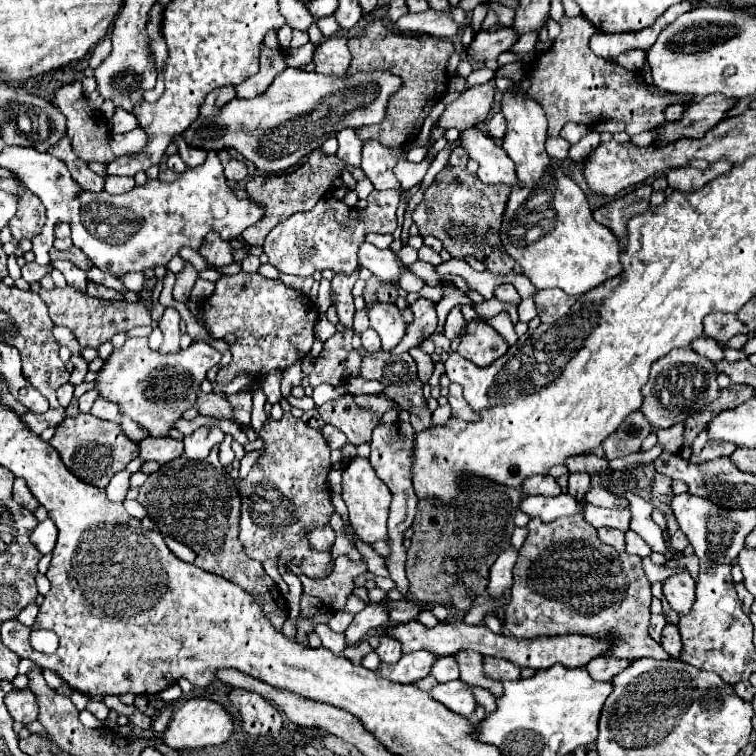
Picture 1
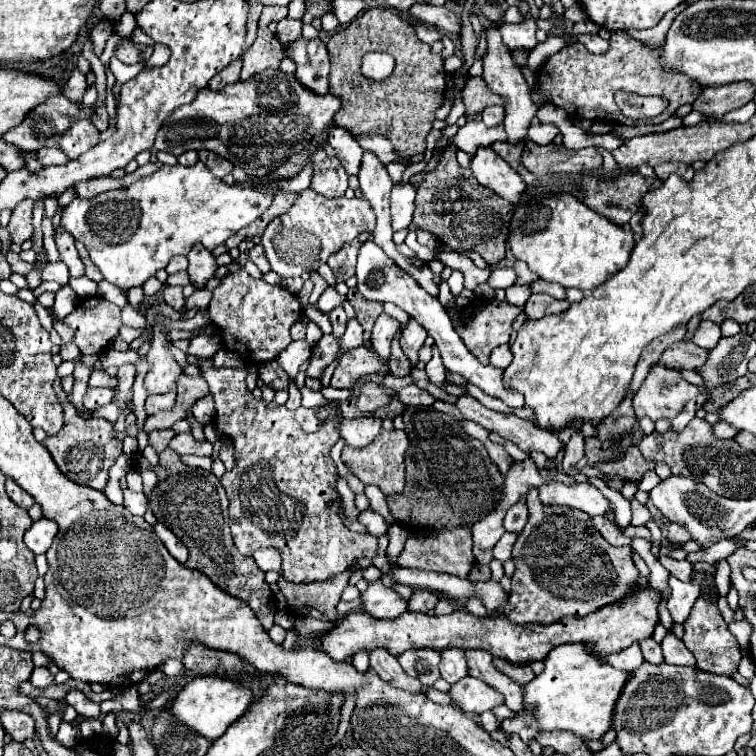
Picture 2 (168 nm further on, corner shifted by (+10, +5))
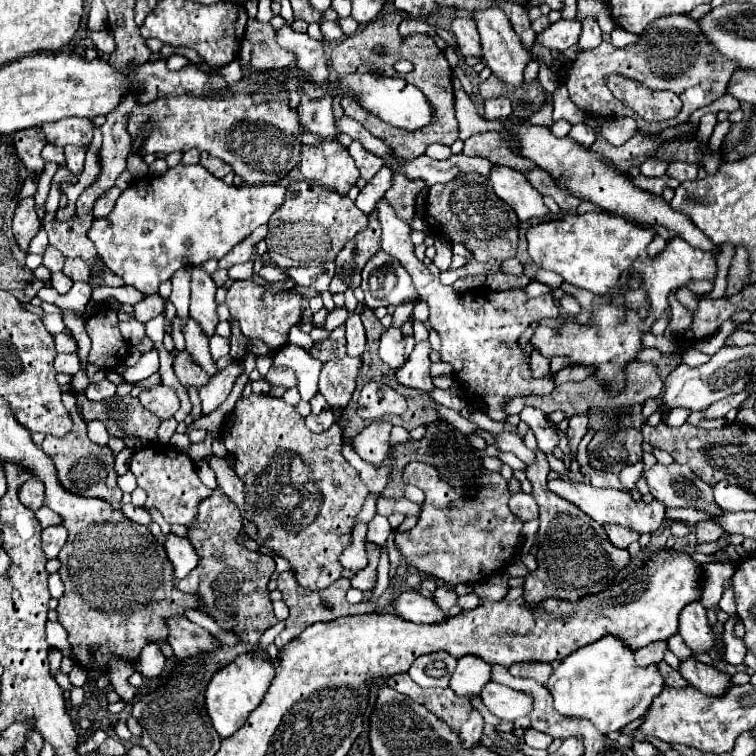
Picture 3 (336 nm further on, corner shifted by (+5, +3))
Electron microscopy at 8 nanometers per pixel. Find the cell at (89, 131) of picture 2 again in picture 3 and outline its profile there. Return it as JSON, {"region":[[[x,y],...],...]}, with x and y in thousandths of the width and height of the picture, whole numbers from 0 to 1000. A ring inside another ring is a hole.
{"region":[[[86,193],[86,214],[89,214],[89,222],[97,230],[107,230],[110,214],[112,214],[112,198],[110,196],[97,196],[97,193]]]}

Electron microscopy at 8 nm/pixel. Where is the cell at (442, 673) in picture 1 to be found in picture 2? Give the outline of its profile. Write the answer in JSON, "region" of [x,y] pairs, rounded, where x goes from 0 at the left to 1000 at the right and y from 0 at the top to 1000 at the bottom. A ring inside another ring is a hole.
{"region":[[[593,857],[587,862],[582,862],[582,894],[598,905],[606,902],[608,897],[614,897],[619,892],[616,876],[614,876],[614,860],[608,857]]]}

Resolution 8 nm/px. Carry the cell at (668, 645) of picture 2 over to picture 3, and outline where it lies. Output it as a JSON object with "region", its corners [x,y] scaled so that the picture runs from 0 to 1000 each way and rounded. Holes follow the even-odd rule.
{"region":[[[911,870],[901,878],[898,884],[901,894],[917,907],[922,910],[925,915],[935,918],[935,921],[956,921],[970,905],[967,905],[967,894],[943,884],[943,881],[935,881],[935,878],[927,878],[922,876],[919,870]]]}

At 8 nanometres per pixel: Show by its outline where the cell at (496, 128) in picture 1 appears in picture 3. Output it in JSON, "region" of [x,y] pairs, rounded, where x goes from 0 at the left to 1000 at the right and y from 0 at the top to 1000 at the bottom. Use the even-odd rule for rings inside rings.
{"region":[[[655,127],[642,132],[642,153],[647,159],[665,159],[676,153],[676,132],[671,127]]]}

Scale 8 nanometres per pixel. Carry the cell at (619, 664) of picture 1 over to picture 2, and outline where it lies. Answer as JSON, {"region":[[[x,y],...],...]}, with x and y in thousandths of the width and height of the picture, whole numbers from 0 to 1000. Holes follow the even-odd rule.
{"region":[[[836,852],[828,860],[820,860],[815,865],[802,868],[802,876],[807,881],[817,884],[817,886],[839,886],[841,881],[847,881],[847,876],[852,876],[852,870],[849,870],[847,854],[844,852]]]}

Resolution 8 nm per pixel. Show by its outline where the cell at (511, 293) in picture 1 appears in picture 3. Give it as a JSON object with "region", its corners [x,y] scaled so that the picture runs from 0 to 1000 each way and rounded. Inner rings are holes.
{"region":[[[716,356],[713,360],[710,360],[710,365],[708,365],[706,370],[725,376],[731,382],[738,381],[746,372],[741,364],[720,356]]]}

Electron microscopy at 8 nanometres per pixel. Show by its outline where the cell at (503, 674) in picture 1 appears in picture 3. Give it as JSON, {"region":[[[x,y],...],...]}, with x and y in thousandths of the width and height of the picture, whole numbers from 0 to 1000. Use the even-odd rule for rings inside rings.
{"region":[[[689,876],[689,878],[679,878],[673,881],[673,889],[679,894],[689,894],[689,897],[705,897],[716,905],[724,905],[731,884],[729,878],[721,878],[721,876]]]}

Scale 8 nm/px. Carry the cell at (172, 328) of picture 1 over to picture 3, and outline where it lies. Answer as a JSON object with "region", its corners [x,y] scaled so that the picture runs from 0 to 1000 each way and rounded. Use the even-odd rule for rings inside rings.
{"region":[[[216,508],[202,511],[202,513],[192,516],[192,519],[187,519],[184,529],[192,537],[192,542],[205,548],[210,556],[224,556],[237,542],[234,521],[226,513],[216,511]]]}

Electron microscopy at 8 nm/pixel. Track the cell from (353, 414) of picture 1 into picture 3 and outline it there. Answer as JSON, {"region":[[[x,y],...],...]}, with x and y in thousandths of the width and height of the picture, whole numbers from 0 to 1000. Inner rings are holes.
{"region":[[[496,556],[488,561],[467,585],[470,598],[485,614],[504,614],[515,598],[515,577],[517,577],[517,558],[515,556]]]}

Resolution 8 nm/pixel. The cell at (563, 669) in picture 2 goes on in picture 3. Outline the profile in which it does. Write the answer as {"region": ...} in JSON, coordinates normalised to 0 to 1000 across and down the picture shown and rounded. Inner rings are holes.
{"region":[[[800,841],[753,865],[753,870],[747,870],[731,889],[724,910],[734,923],[737,942],[776,950],[792,968],[806,971],[851,950],[858,931],[877,915],[880,902],[869,878],[845,881],[840,876],[840,862],[824,847],[816,841]]]}

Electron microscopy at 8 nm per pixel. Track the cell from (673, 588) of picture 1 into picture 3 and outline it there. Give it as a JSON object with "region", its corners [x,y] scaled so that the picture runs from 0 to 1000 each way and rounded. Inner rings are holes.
{"region":[[[927,796],[906,802],[898,815],[898,839],[917,865],[938,865],[943,860],[954,860],[954,865],[959,865],[959,854],[946,847],[946,839],[935,823],[935,807],[927,802]]]}

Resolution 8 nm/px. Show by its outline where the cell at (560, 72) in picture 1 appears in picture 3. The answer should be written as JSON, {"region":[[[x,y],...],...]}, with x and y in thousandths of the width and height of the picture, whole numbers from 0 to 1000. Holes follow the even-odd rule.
{"region":[[[877,21],[864,26],[864,32],[858,32],[858,48],[848,50],[843,58],[813,63],[806,56],[798,56],[795,63],[769,69],[753,90],[750,116],[753,116],[755,132],[779,151],[835,153],[843,159],[845,172],[861,175],[856,169],[866,169],[866,175],[874,175],[880,169],[890,169],[909,161],[922,143],[938,140],[943,132],[954,130],[972,93],[975,93],[975,82],[948,69],[943,58],[933,50],[933,45],[927,42],[919,26],[914,26],[911,21]],[[806,98],[824,98],[829,103],[845,106],[856,111],[856,116],[861,119],[888,119],[901,130],[903,143],[890,159],[853,161],[851,156],[837,153],[837,146],[821,138],[810,122],[803,122],[800,101]]]}

